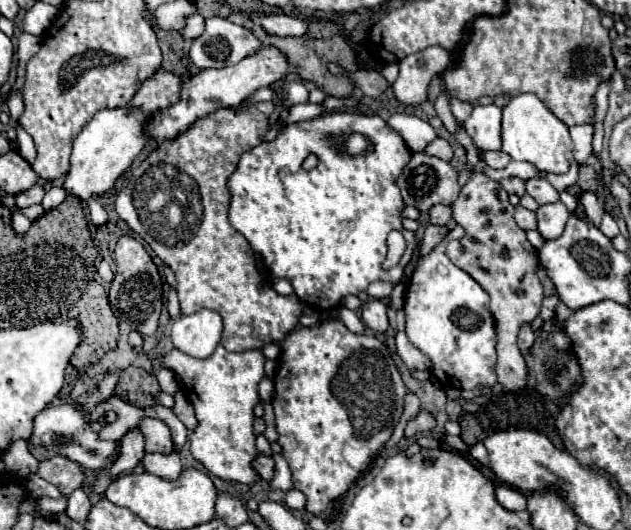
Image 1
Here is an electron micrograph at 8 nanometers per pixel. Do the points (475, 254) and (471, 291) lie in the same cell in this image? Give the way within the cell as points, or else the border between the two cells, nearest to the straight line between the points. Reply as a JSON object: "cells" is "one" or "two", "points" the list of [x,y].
{"cells":"two","points":[[448,256],[448,259],[454,265],[468,273],[486,291],[489,295],[488,309],[490,312]]}

